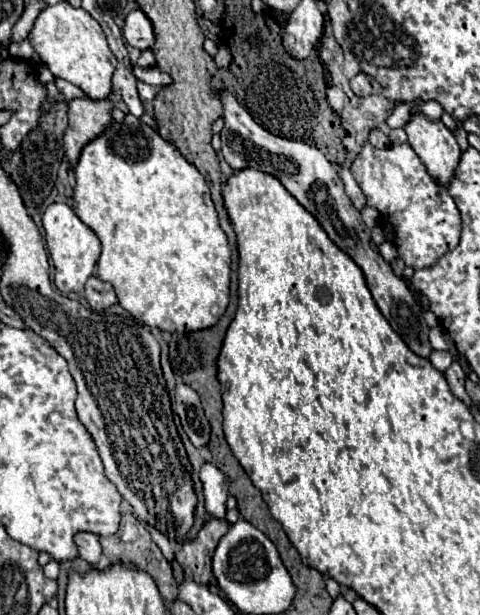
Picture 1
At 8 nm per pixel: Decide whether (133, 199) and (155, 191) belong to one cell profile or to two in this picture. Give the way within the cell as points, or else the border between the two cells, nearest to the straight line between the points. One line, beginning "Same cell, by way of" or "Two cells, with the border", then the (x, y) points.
Same cell, by way of (148, 194)

